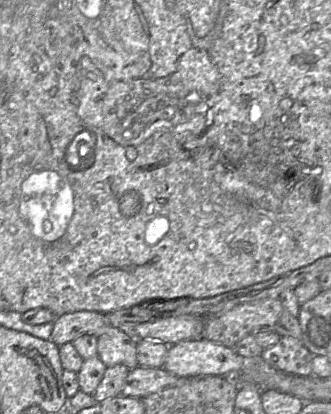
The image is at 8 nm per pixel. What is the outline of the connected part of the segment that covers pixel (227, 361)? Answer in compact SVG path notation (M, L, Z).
M204 338L169 345L163 368L177 377L236 376L243 358L232 348Z

